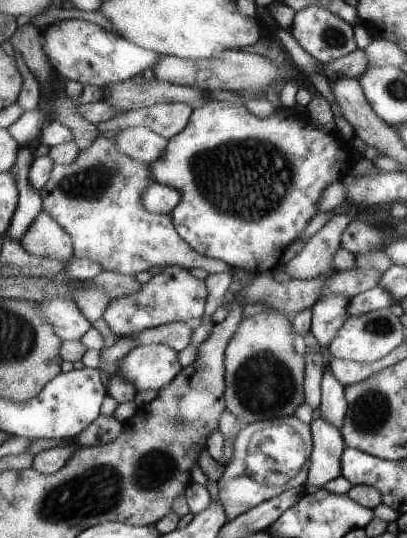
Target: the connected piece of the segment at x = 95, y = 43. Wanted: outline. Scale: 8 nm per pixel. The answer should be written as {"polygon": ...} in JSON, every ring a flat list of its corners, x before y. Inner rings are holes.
{"polygon":[[82,19,55,22,43,28,42,40,49,63,58,72,61,80,76,81,84,85,104,88,121,81,129,81,134,75,143,75,145,69,154,70,161,61,161,53,140,47,114,29,107,31,95,23]]}

